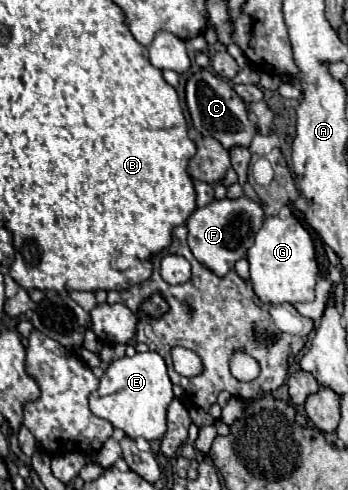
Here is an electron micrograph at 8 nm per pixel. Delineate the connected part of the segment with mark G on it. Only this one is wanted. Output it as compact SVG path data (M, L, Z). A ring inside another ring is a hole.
M267 216L263 220L261 230L255 236L255 244L247 252L247 260L251 266L251 282L255 294L263 302L273 304L297 304L297 302L311 302L313 288L315 288L317 274L317 260L315 260L315 246L311 240L311 234L303 224L295 218L279 218L279 216Z

